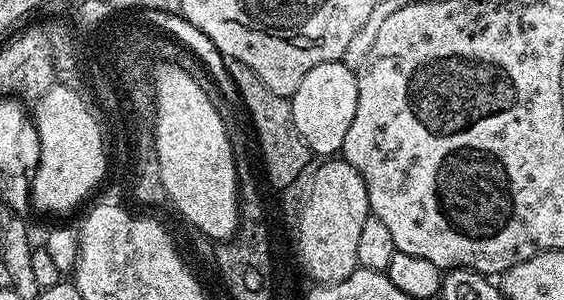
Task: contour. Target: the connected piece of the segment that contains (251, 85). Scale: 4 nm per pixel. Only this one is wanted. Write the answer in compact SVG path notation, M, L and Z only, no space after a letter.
M227 59L226 67L226 73L236 84L239 104L244 104L244 109L252 120L251 132L254 134L255 144L256 141L260 144L260 153L264 156L264 173L275 190L281 191L297 179L310 158L308 145L302 135L298 135L298 127L294 127L291 100L282 95L274 95L274 91L270 91L270 87L266 87L266 83L262 83L262 79L258 79L258 75L254 75L254 71L246 67L246 63L238 63L238 59Z

